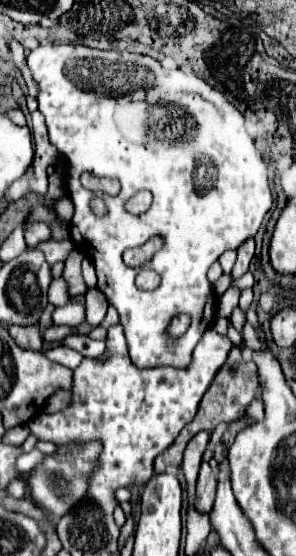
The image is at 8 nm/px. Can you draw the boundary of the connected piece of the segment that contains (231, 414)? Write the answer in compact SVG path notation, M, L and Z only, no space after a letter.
M232 346L230 358L226 360L226 366L222 366L222 370L218 372L218 378L214 378L214 386L210 386L210 390L204 394L196 418L194 418L190 424L186 424L186 426L180 430L178 438L156 458L156 462L154 462L154 472L160 474L160 472L166 472L166 470L170 470L170 468L180 468L180 464L182 464L182 452L184 452L186 444L190 442L190 438L192 438L196 432L200 432L200 430L214 430L214 428L216 428L218 424L222 424L222 422L230 424L230 422L236 422L238 418L242 418L242 416L246 414L248 406L252 404L252 400L256 398L258 388L260 388L260 380L258 380L258 368L256 368L256 364L254 364L254 362L246 362L246 360L242 358L240 348Z

